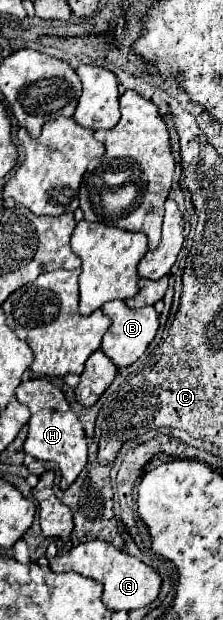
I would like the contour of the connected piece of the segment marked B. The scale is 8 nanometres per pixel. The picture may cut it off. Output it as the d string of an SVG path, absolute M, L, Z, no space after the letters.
M113 300L101 306L101 310L105 312L105 316L111 320L109 332L105 332L103 336L103 344L101 350L113 360L115 366L125 368L129 364L133 364L149 346L149 342L153 340L153 336L157 334L159 328L159 316L155 312L153 306L143 306L143 308L129 308L123 300Z

